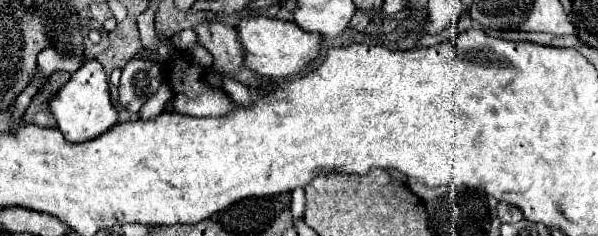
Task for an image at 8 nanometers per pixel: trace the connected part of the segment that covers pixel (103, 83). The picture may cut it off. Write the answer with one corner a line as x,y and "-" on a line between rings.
97,58
85,60
85,64
71,76
71,80
59,90
59,94
51,100
51,112
57,120
57,128
69,142
85,142
101,136
111,126
115,126
119,118
119,110
111,102
109,80

